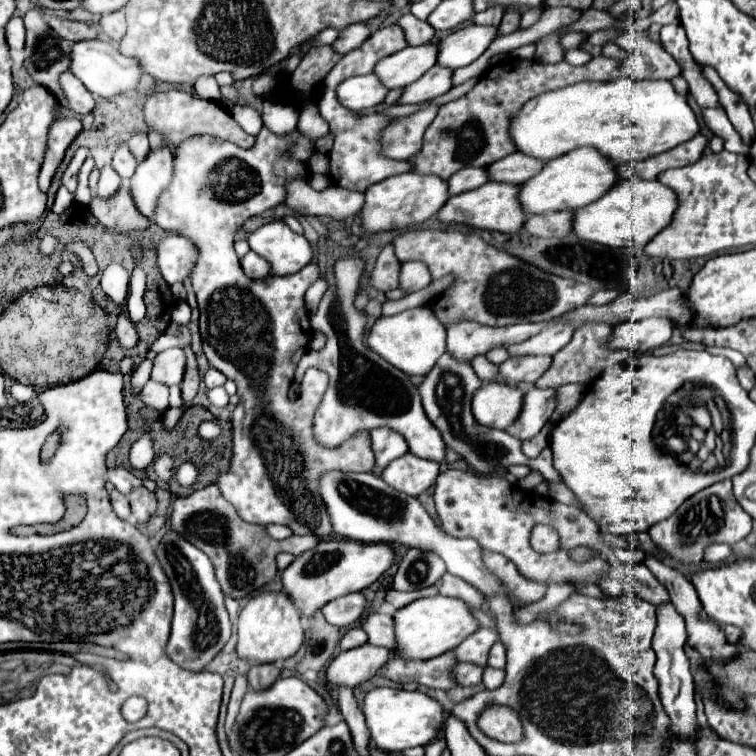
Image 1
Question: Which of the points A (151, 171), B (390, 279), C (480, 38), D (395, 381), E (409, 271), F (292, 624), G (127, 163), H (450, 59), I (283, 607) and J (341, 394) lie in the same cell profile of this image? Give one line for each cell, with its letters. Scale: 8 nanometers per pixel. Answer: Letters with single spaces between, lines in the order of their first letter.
A
B
C H
D J
E
F I
G

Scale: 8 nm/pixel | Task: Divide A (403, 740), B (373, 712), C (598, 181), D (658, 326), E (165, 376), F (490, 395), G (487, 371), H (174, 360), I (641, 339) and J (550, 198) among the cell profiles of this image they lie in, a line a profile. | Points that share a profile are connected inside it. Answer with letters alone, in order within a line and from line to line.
A B
C J
D I
E H
F
G

